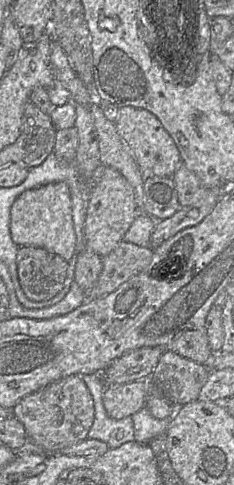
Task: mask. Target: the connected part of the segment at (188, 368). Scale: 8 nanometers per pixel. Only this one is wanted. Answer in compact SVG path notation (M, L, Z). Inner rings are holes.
M165 350L150 377L153 390L159 391L176 407L198 399L201 388L206 383L210 369L173 351Z

